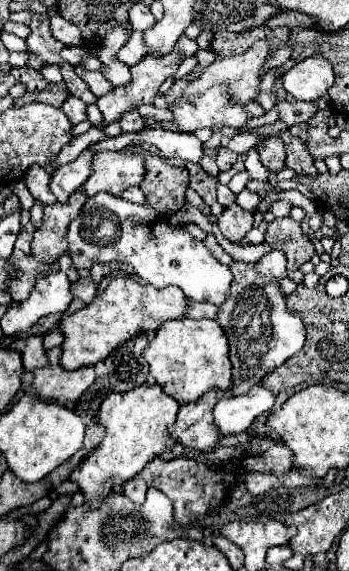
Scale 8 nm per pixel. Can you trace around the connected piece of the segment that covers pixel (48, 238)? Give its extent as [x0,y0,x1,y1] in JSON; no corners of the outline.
[31,189,87,263]

